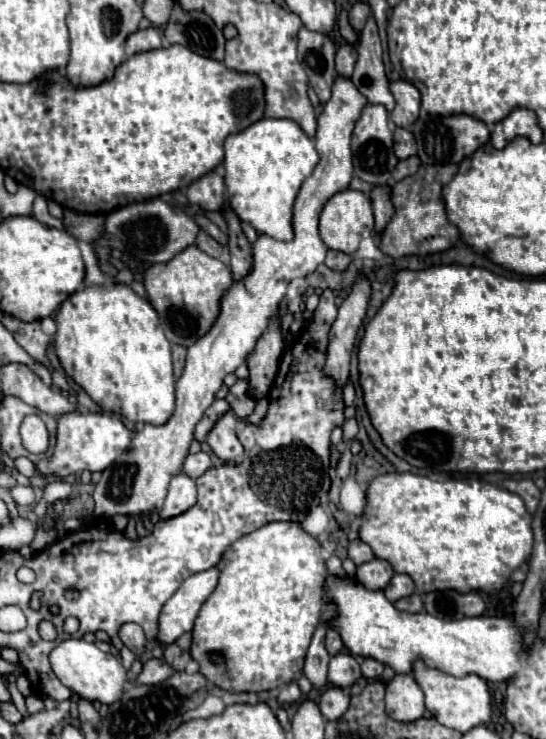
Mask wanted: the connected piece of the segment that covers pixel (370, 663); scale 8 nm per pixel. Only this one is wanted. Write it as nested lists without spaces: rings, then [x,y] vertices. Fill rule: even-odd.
[[[365,658],[365,662],[361,664],[361,672],[367,680],[379,680],[383,674],[383,664],[373,658]]]

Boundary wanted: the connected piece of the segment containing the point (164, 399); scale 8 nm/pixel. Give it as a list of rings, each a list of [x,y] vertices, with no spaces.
[[[113,282],[111,286],[85,286],[67,296],[55,312],[57,332],[53,336],[55,354],[63,370],[107,412],[119,414],[131,422],[165,424],[175,408],[175,376],[171,364],[171,344],[159,328],[155,308],[147,298],[137,296],[131,286]]]

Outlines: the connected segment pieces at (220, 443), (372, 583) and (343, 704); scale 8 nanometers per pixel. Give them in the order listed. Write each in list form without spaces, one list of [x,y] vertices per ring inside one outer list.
[[[229,410],[227,414],[223,414],[223,418],[219,418],[219,422],[207,434],[207,444],[223,462],[239,462],[243,456],[243,446],[237,440],[235,426],[237,426],[237,418]]]
[[[371,560],[371,562],[365,562],[361,566],[357,566],[357,572],[355,572],[355,578],[367,588],[367,590],[383,590],[389,580],[393,578],[393,568],[389,562],[385,560]]]
[[[333,686],[321,694],[319,710],[327,720],[339,720],[347,712],[347,708],[349,708],[349,696],[343,690]]]

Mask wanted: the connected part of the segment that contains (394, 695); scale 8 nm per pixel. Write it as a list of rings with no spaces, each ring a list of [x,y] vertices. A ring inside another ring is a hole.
[[[395,674],[395,678],[387,684],[385,712],[397,722],[415,722],[423,716],[423,692],[411,674]]]

